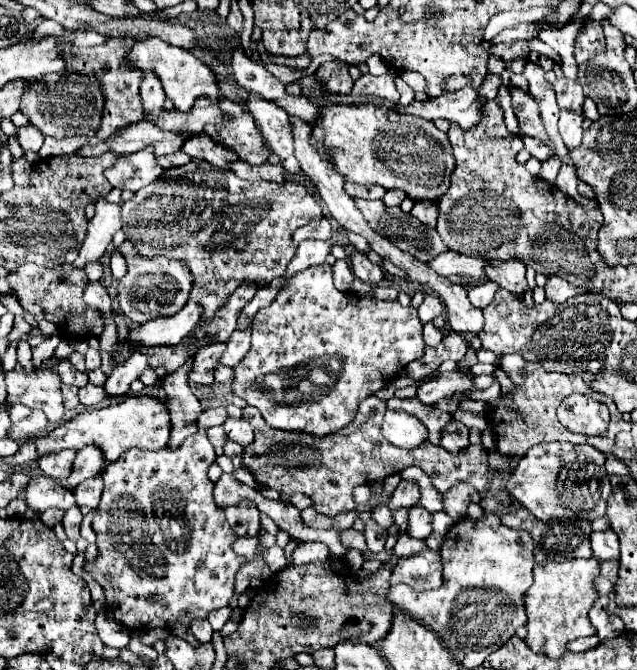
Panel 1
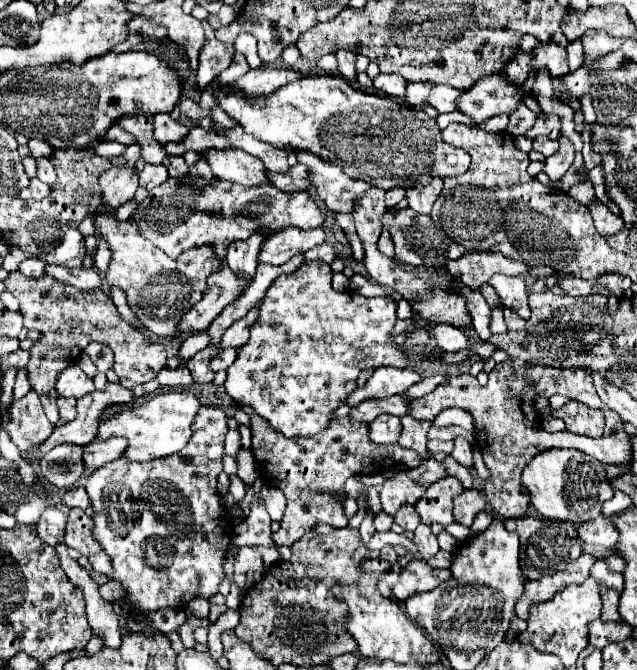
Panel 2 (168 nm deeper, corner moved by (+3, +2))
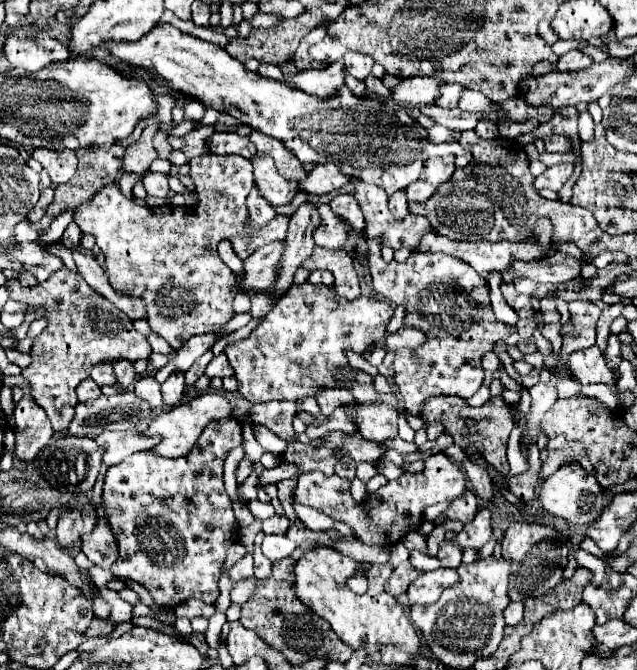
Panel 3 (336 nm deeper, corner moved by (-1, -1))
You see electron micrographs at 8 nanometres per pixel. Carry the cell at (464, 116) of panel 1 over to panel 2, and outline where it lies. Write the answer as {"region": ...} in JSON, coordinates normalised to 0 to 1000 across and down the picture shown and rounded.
{"region":[[[768,112],[727,136],[714,157],[717,166],[733,172],[739,181],[758,184],[777,172],[802,169],[808,154],[815,154],[824,142],[837,142],[837,136],[824,136],[821,127],[796,124],[790,112]]]}

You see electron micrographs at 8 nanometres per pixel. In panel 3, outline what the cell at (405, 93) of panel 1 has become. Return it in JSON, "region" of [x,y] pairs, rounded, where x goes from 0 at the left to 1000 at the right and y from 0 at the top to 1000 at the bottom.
{"region":[[[702,125],[695,131],[695,140],[689,146],[689,152],[683,152],[686,158],[695,158],[695,161],[714,161],[721,146],[724,146],[724,137],[727,137],[727,128],[721,125]]]}

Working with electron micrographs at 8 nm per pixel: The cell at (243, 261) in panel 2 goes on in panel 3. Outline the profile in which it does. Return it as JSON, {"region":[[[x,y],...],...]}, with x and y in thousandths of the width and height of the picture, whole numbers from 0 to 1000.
{"region":[[[410,293],[391,296],[388,307],[391,307],[391,319],[394,319],[394,337],[416,337],[425,325],[432,325],[429,307]]]}

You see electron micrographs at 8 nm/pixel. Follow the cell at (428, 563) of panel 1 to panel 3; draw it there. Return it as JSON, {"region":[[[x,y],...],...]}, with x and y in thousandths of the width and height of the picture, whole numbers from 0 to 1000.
{"region":[[[689,848],[680,854],[667,854],[661,863],[655,863],[642,875],[639,890],[642,890],[645,901],[670,904],[670,901],[686,899],[692,884],[702,875],[711,875],[714,869],[721,869],[721,857],[717,857],[717,851],[708,851],[708,848]]]}

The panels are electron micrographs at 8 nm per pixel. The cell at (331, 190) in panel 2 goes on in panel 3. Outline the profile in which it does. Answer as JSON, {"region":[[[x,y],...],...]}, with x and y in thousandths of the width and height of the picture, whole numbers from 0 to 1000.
{"region":[[[557,269],[560,275],[560,287],[557,287],[557,296],[573,319],[573,349],[579,355],[592,355],[598,361],[598,367],[611,367],[617,373],[626,373],[626,370],[642,370],[645,376],[658,367],[658,358],[667,346],[677,343],[677,334],[670,331],[670,325],[664,322],[651,322],[651,319],[642,319],[636,322],[636,328],[623,328],[614,322],[611,310],[608,310],[608,290],[601,281],[595,278],[582,278],[582,275],[573,275],[567,269]]]}

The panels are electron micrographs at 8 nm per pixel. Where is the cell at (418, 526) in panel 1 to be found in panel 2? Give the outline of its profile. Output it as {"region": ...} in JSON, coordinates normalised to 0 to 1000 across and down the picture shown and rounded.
{"region":[[[702,712],[692,715],[686,721],[680,721],[667,742],[661,742],[651,751],[651,763],[661,772],[664,784],[680,784],[680,781],[692,781],[692,784],[705,784],[711,781],[711,739],[727,733],[724,721],[714,712]]]}

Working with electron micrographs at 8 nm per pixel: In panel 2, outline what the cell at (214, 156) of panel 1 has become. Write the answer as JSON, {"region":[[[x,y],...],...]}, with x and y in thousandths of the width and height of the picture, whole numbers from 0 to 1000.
{"region":[[[325,222],[319,225],[319,234],[338,264],[356,267],[363,273],[378,273],[385,279],[397,279],[407,273],[419,273],[416,249],[400,237],[397,231],[388,231],[375,222]]]}

